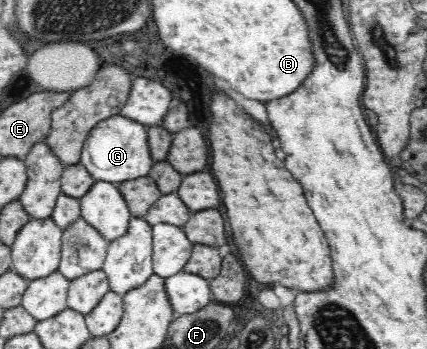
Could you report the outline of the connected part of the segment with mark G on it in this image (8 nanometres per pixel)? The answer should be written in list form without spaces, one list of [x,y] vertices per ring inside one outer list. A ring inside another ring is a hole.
[[[120,115],[103,120],[90,132],[82,149],[80,165],[96,182],[118,184],[147,176],[154,164],[148,146],[147,128]]]

